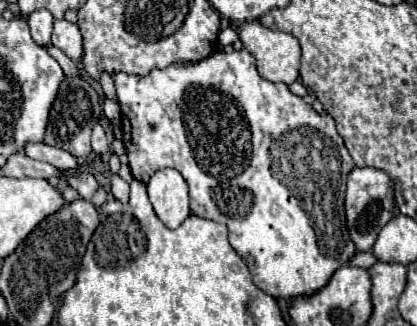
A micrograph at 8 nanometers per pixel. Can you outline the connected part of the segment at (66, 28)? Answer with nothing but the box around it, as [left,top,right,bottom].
[52,20,82,62]

